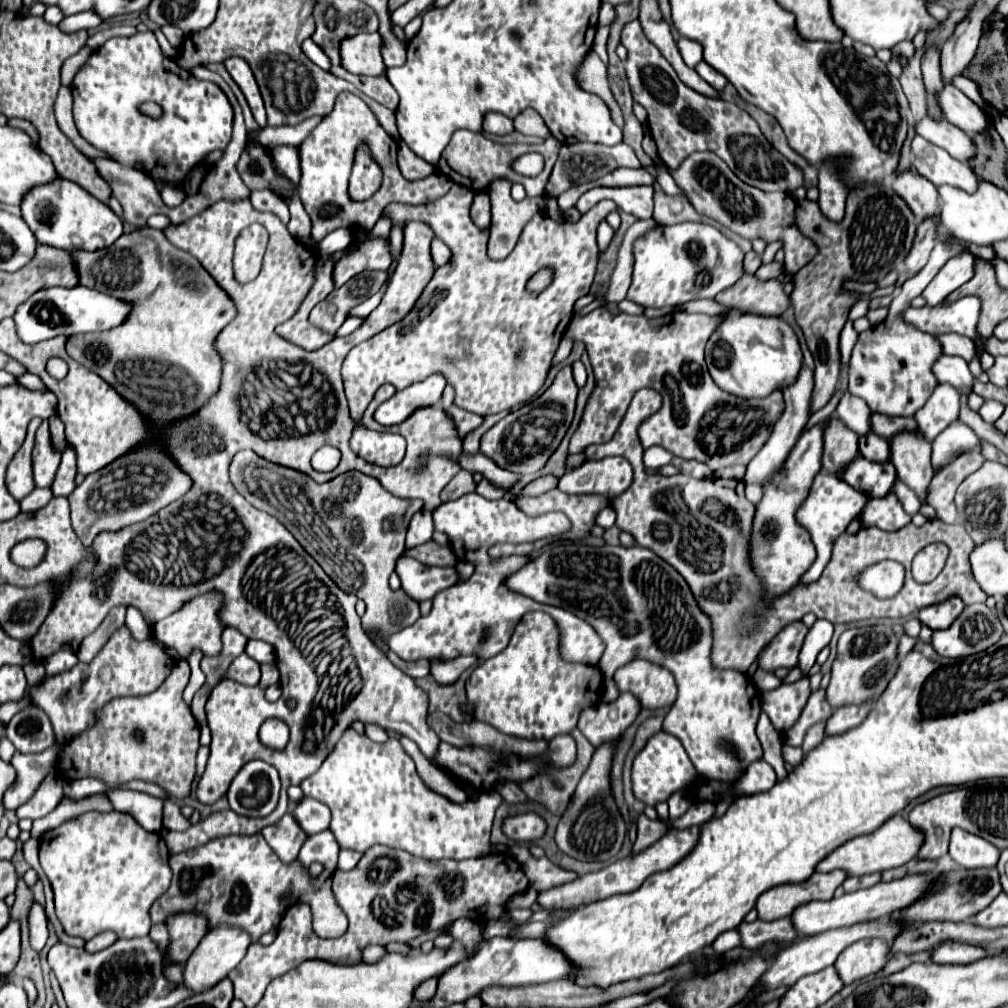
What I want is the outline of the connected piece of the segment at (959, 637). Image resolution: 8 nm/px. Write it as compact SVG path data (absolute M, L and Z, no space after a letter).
M972 604L962 610L950 628L934 632L932 646L940 656L962 658L990 648L1002 636L998 616L986 604Z

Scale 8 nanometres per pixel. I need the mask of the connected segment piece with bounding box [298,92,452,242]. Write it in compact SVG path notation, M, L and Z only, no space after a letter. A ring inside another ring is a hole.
M352 92L338 94L334 110L322 118L322 122L310 132L310 136L298 146L300 156L300 182L298 182L298 196L312 220L312 238L320 242L326 234L342 226L364 226L372 230L376 220L382 216L382 210L390 202L406 202L406 204L424 204L444 196L452 180L442 172L434 172L430 176L408 181L398 170L396 162L398 146L396 142L384 132L378 124L370 108ZM360 144L370 148L370 154L376 158L378 166L382 168L382 186L380 190L368 198L366 202L354 202L348 196L348 178L352 170L352 162Z

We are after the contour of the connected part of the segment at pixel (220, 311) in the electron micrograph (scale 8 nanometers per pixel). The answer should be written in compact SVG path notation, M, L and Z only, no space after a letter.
M144 226L130 234L122 234L114 246L96 252L70 252L74 254L74 266L78 266L78 284L86 288L100 290L114 298L130 302L132 310L122 326L94 332L94 334L74 334L68 338L68 354L88 370L102 376L118 394L132 402L152 424L168 424L180 416L188 416L198 410L220 384L222 360L214 350L214 340L222 326L232 322L236 316L232 300L218 288L212 276L200 266L200 262L172 246L170 242L158 242L156 230Z

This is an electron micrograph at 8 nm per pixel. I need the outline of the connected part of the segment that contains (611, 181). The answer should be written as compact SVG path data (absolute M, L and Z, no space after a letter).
M616 168L614 172L598 178L596 182L590 184L590 188L594 186L644 186L644 184L652 184L652 176L644 170L632 170L632 168Z

